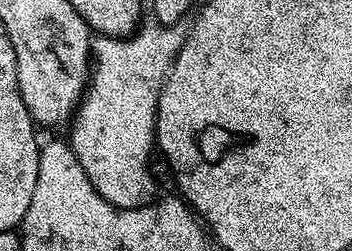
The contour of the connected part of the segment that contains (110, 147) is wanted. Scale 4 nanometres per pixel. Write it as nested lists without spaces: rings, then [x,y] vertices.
[[[139,25],[129,38],[98,36],[92,42],[92,77],[90,85],[69,127],[68,145],[80,168],[88,176],[92,188],[108,204],[121,210],[135,210],[137,206],[149,206],[155,201],[154,178],[150,175],[150,153],[156,150],[154,125],[158,115],[158,101],[162,86],[170,75],[170,69],[182,47],[184,30],[178,26]]]

